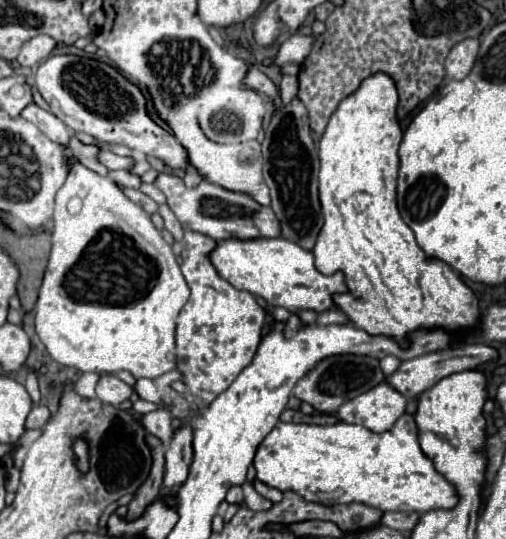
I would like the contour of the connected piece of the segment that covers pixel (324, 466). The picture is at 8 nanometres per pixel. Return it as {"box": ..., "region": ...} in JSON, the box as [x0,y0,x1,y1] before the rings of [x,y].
{"box":[254,414,458,512],"region":[[[402,414],[392,430],[376,434],[358,424],[338,422],[332,426],[278,422],[264,438],[254,456],[256,478],[278,490],[294,490],[318,504],[362,502],[384,512],[452,510],[458,504],[456,488],[436,472],[422,452],[414,416]]]}

